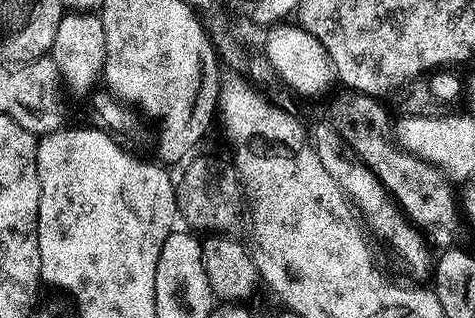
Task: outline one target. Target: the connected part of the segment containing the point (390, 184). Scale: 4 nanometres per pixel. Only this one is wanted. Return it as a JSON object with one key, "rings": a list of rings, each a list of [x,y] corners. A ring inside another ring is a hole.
{"rings":[[[340,89],[328,107],[327,118],[349,152],[362,160],[378,177],[378,181],[382,181],[400,210],[420,228],[429,244],[436,249],[451,248],[452,238],[456,235],[456,215],[458,219],[453,184],[435,167],[400,150],[390,140],[390,119],[388,123],[388,115],[380,103],[383,102],[375,95]]]}

